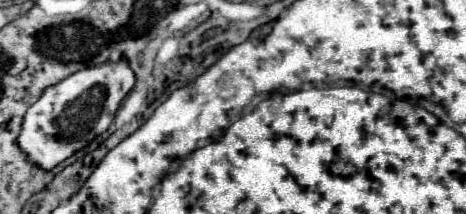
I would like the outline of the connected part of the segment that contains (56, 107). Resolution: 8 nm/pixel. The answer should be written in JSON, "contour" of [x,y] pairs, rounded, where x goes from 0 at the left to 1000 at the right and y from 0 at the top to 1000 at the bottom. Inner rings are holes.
{"contour":[[[273,276],[182,313],[148,350],[122,397],[97,416],[84,472],[58,509],[41,631],[41,687],[54,706],[67,762],[92,790],[114,790],[234,603],[255,481],[285,416],[285,397],[290,341]]]}

